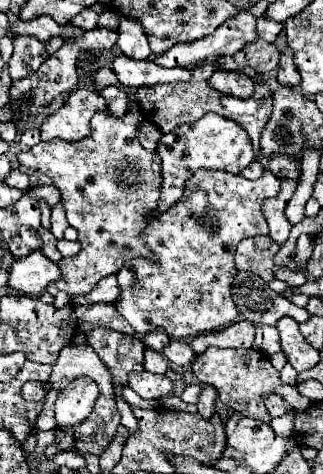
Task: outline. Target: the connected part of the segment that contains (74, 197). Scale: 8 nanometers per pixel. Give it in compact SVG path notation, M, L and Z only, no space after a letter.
M131 102L127 116L121 120L95 114L91 136L81 142L39 142L29 152L19 154L19 164L47 174L61 190L67 220L79 230L81 252L59 262L63 282L49 284L47 292L51 296L61 290L71 296L89 294L103 276L117 274L127 260L147 254L137 236L146 226L145 214L155 210L161 200L161 158L157 158L157 150L149 152L137 140L135 124L141 118L137 102Z

